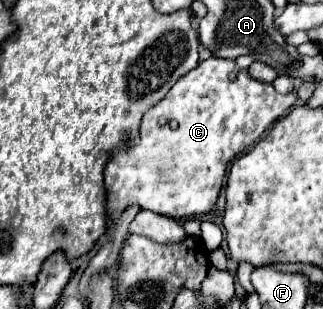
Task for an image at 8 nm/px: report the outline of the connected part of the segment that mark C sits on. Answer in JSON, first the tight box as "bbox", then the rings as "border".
{"bbox":[104,57,296,229],"border":[[[208,57],[200,61],[196,69],[186,73],[176,81],[176,85],[168,91],[168,95],[150,107],[140,121],[140,137],[128,147],[128,143],[120,143],[110,151],[110,160],[104,169],[106,187],[106,217],[108,229],[120,219],[126,207],[138,203],[140,209],[160,213],[172,219],[202,215],[214,209],[222,181],[226,175],[228,161],[240,151],[254,145],[270,123],[286,115],[296,103],[296,93],[280,95],[272,83],[262,83],[248,75],[246,69],[236,69],[236,61]]]}

